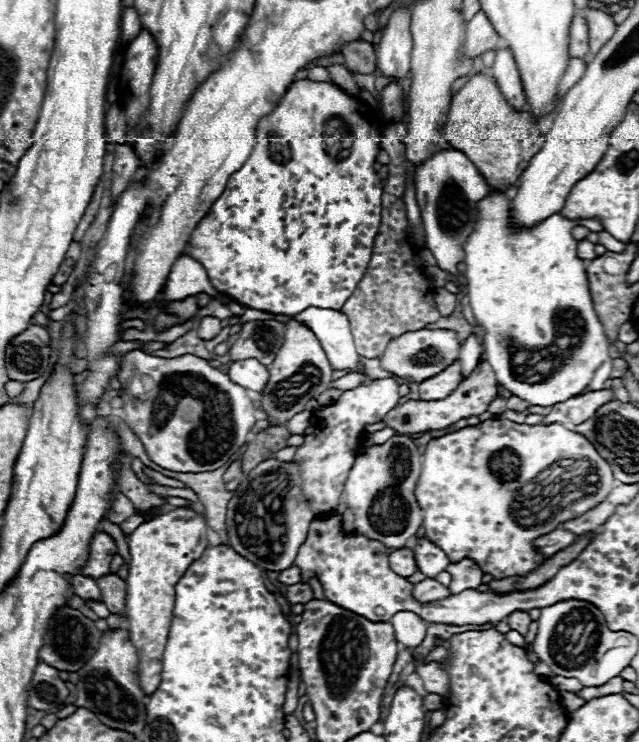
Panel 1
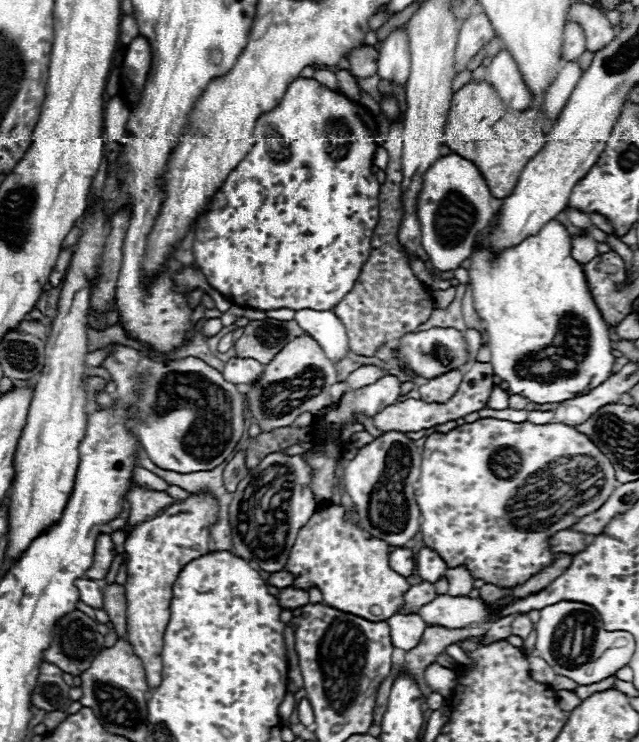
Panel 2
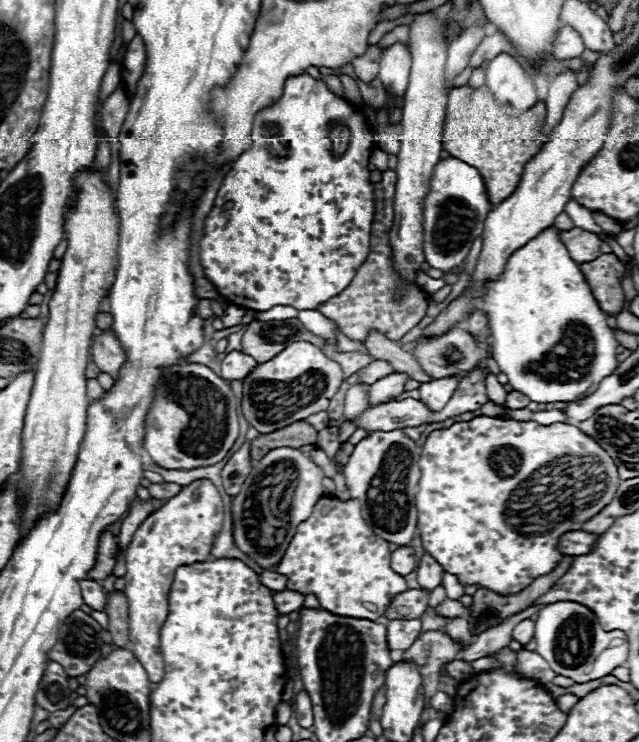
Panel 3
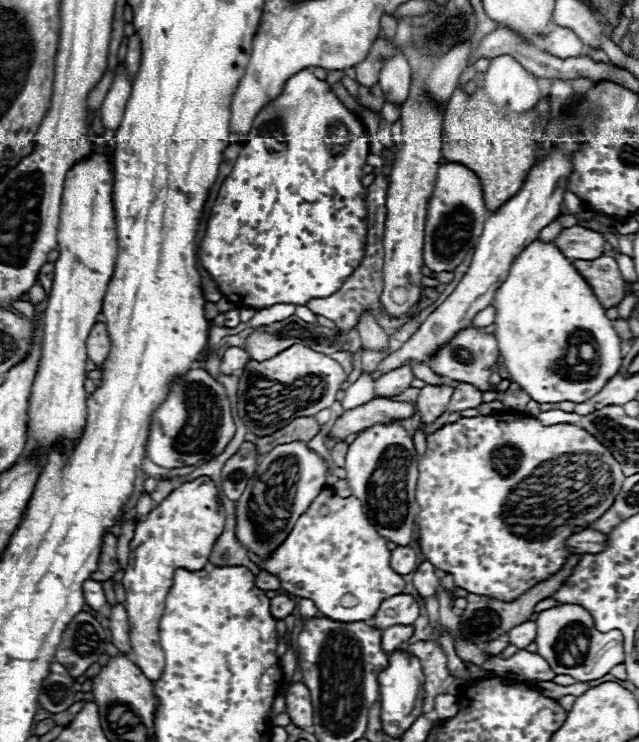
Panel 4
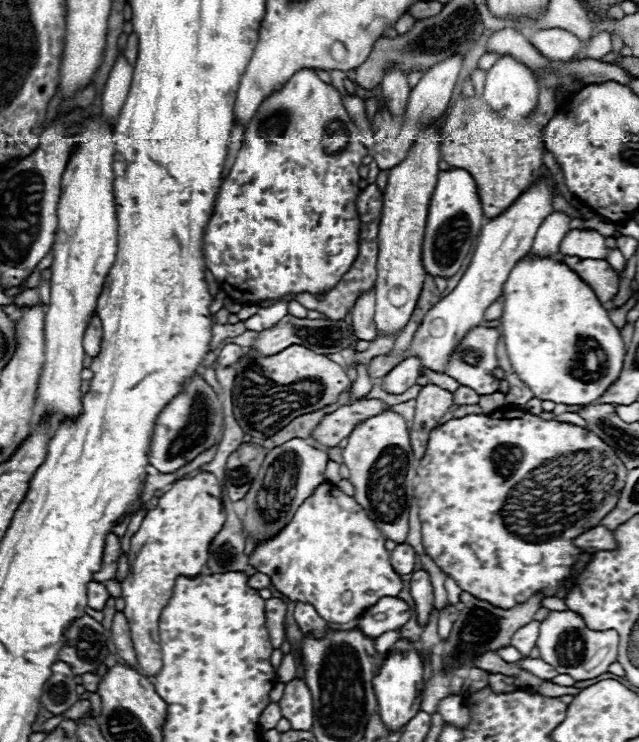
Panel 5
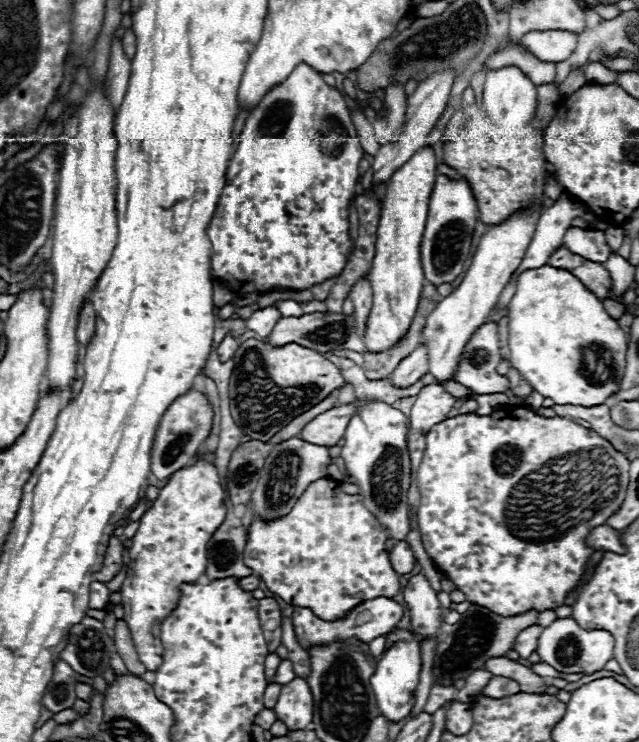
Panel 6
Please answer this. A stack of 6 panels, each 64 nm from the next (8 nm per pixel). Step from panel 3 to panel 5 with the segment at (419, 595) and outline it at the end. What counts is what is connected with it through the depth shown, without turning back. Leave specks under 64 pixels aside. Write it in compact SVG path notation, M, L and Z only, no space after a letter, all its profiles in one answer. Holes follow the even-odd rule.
M386 596L382 600L378 600L376 606L366 610L364 616L354 622L354 626L360 628L366 636L378 638L380 634L384 634L388 630L404 626L412 614L414 614L414 610L408 606L406 600Z

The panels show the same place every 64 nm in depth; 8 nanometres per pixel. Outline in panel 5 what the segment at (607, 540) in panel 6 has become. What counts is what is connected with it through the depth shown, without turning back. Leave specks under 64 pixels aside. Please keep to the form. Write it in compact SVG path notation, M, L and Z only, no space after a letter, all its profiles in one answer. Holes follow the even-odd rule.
M596 526L596 528L582 532L582 536L574 538L574 546L582 548L582 552L594 554L600 550L614 550L616 542L614 542L614 534L610 530L606 530L604 526Z

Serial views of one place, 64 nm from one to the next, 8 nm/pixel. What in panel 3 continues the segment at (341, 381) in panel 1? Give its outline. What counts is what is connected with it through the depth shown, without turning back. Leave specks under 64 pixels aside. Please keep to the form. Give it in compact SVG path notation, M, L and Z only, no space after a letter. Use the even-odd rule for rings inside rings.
M376 360L376 362L360 368L356 374L358 374L358 382L362 382L362 384L374 384L382 376L388 376L390 372L392 372L392 366L388 362Z

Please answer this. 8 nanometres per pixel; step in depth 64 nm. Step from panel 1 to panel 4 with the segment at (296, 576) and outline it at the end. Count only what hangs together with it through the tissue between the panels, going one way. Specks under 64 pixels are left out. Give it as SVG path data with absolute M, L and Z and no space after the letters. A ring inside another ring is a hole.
M262 570L262 572L256 576L256 586L262 588L262 590L280 590L280 580L278 580L274 574Z

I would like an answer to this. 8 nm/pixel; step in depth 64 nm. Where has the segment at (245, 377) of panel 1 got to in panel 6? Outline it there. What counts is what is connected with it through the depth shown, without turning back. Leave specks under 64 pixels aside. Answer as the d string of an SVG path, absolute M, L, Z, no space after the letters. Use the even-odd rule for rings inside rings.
M226 336L226 338L220 342L220 346L216 348L216 354L218 354L220 362L228 362L230 358L234 358L234 352L236 352L236 350L238 350L238 342L236 342L236 338Z

